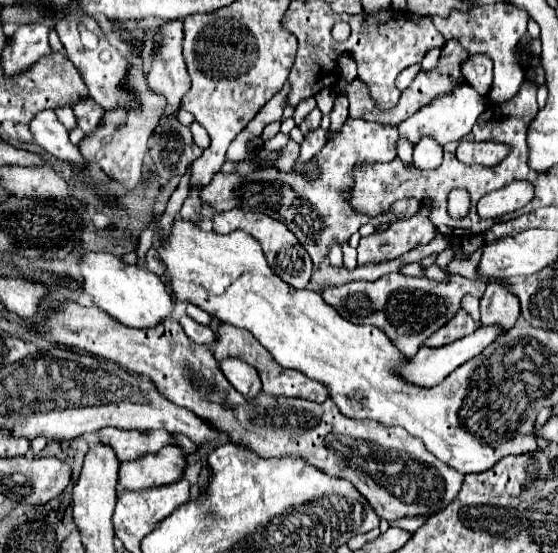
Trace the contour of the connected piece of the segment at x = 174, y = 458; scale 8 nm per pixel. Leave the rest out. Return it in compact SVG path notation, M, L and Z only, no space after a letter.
M165 446L157 454L145 454L135 462L119 464L119 486L125 490L143 490L177 482L185 470L185 454L179 446Z

